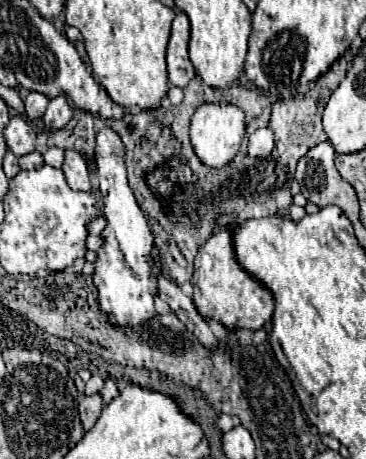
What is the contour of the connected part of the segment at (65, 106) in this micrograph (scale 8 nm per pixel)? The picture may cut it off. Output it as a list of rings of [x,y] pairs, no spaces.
[[[57,96],[49,102],[49,108],[43,116],[45,126],[51,130],[61,130],[65,128],[65,124],[75,116],[75,108],[71,108],[71,104],[67,102],[65,96]]]

